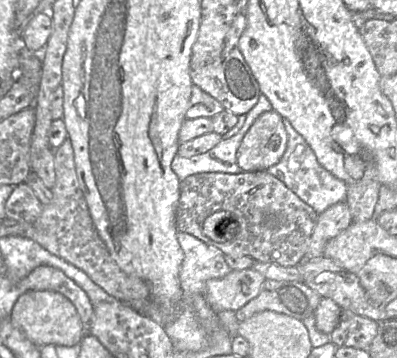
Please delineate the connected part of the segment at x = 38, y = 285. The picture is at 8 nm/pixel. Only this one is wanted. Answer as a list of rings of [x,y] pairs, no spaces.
[[[40,265],[18,282],[22,293],[27,291],[56,291],[67,297],[75,306],[83,328],[84,336],[90,334],[94,306],[86,292],[60,269]]]

